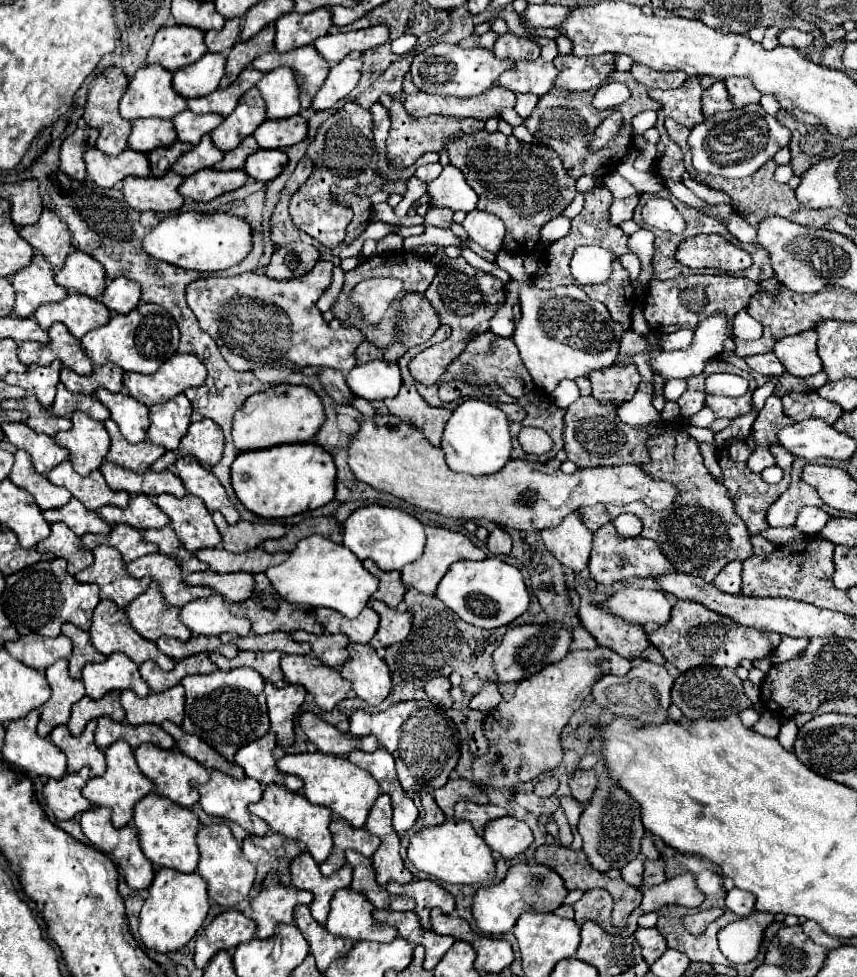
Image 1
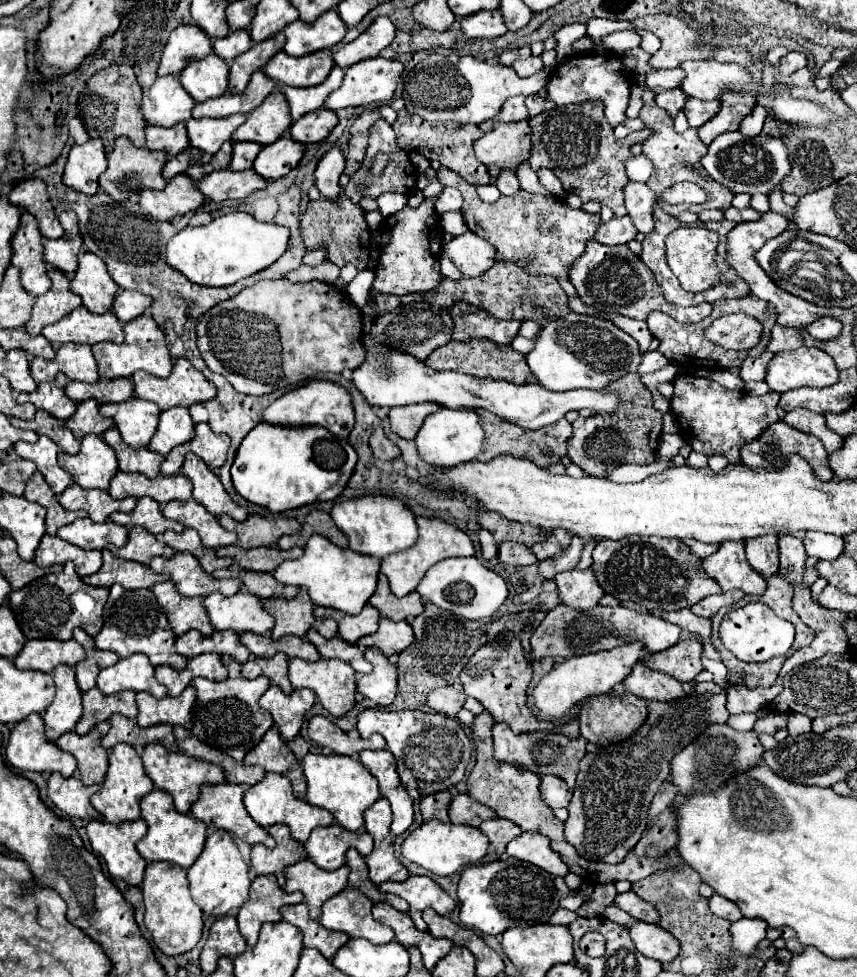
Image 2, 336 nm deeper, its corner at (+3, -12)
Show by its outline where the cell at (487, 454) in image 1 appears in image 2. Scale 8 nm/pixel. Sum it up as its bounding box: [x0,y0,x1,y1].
[415,408,483,468]

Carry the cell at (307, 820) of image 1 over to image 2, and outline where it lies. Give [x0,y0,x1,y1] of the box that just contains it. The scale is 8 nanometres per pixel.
[243,772,333,844]

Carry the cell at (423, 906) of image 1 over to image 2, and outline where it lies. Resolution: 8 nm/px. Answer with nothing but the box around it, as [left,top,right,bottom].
[379,876,455,930]

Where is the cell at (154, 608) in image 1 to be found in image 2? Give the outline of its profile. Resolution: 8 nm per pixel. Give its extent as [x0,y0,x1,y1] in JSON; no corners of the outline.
[153,580,213,636]

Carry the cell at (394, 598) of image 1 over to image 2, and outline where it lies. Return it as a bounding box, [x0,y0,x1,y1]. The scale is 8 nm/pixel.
[369,574,423,622]

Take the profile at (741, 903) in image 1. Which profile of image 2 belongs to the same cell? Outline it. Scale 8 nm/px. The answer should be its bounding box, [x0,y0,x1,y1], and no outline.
[709,894,743,922]

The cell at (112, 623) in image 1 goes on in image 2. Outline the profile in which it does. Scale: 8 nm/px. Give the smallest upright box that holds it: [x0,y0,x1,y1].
[95,584,187,670]

